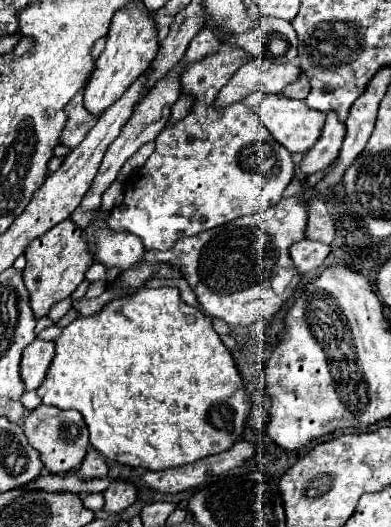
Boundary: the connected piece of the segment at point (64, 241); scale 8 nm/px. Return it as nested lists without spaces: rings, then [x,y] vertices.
[[[68,218],[60,224],[56,224],[54,228],[50,228],[40,238],[32,240],[24,250],[26,268],[22,274],[24,274],[26,290],[30,292],[32,312],[36,314],[36,320],[46,316],[48,310],[52,308],[52,304],[68,298],[76,290],[76,286],[84,280],[84,272],[92,264],[92,258],[86,252],[86,244],[84,244],[80,232],[82,230],[76,228],[76,224],[72,224]]]

